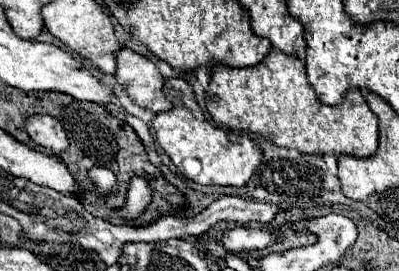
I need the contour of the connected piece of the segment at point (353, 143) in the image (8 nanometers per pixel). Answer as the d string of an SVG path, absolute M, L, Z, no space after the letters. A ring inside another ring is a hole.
M271 49L265 61L253 67L243 69L229 69L229 67L213 67L211 69L211 83L207 89L207 111L211 119L225 129L231 131L251 131L261 135L263 139L271 139L273 145L295 149L299 153L309 155L353 155L359 159L373 157L379 147L379 133L377 133L377 115L369 109L367 101L363 99L359 89L347 91L341 105L329 107L319 101L313 87L309 85L305 61L299 57L289 57L279 49Z

